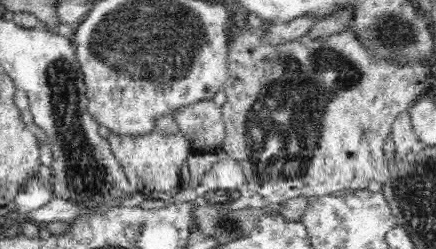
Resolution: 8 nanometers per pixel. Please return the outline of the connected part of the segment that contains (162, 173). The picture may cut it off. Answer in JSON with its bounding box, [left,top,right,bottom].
[107,129,193,201]

